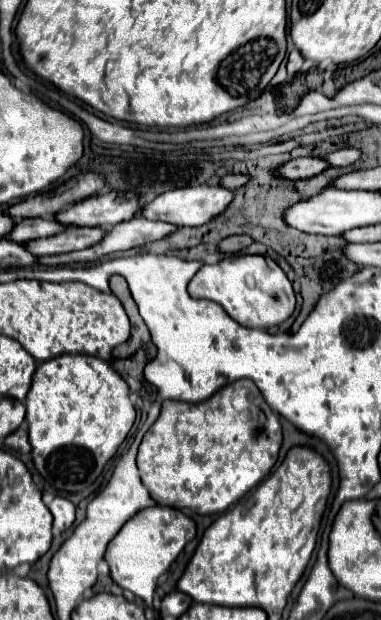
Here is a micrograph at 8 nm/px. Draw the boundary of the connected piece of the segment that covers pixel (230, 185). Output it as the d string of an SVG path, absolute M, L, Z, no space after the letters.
M225 175L221 179L221 185L227 189L239 189L241 185L245 185L249 181L249 175Z

